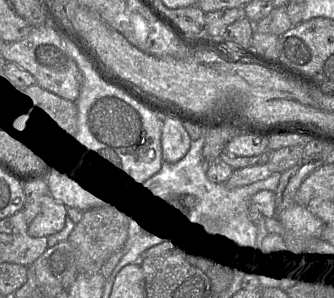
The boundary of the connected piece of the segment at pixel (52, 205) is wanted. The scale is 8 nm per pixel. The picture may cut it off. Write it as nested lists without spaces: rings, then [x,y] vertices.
[[[46,194],[41,198],[41,209],[29,223],[28,234],[42,237],[56,234],[65,226],[67,207],[52,196]]]

